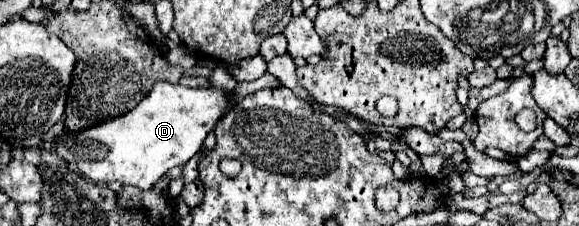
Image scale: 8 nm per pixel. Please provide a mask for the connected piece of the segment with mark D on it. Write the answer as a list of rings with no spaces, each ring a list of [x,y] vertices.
[[[158,81],[154,85],[154,89],[128,113],[108,119],[100,125],[82,129],[82,131],[68,131],[64,129],[64,133],[60,133],[58,137],[54,137],[54,151],[58,157],[62,157],[66,163],[78,163],[80,165],[80,175],[92,179],[92,181],[118,181],[122,185],[132,185],[138,189],[152,189],[154,183],[172,167],[176,165],[184,165],[186,161],[190,161],[200,145],[204,143],[206,135],[214,129],[216,121],[220,119],[220,115],[232,107],[230,103],[230,95],[218,87],[208,87],[208,89],[190,89],[184,85],[172,85],[168,81]]]

